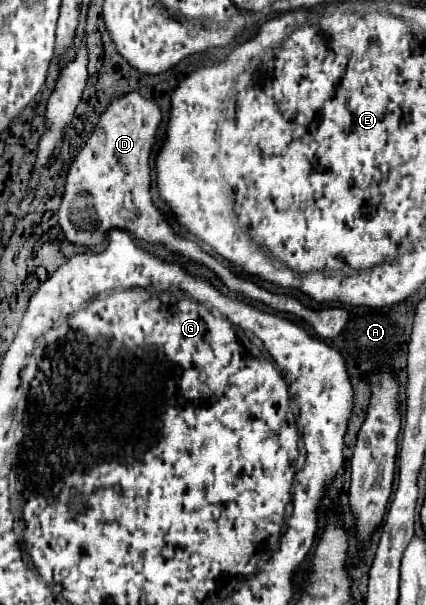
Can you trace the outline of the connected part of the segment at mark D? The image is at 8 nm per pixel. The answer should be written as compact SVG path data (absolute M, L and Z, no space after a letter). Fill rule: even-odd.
M127 92L125 96L111 100L111 104L101 114L99 124L95 126L93 134L89 136L87 144L79 150L79 154L75 156L67 172L65 192L63 192L59 212L57 212L57 222L67 242L75 246L99 246L107 240L109 230L121 228L129 232L131 236L135 236L137 240L143 240L149 244L161 244L165 246L165 250L183 256L187 262L209 268L229 290L245 298L261 302L273 308L275 312L295 314L297 318L311 324L311 328L317 332L321 340L337 338L349 318L345 306L327 305L321 310L311 310L291 296L271 294L265 288L259 288L249 278L235 276L229 266L205 254L193 240L173 234L165 216L151 202L149 156L151 156L153 138L159 128L159 122L161 122L159 106L153 104L151 100L145 100L139 92Z

